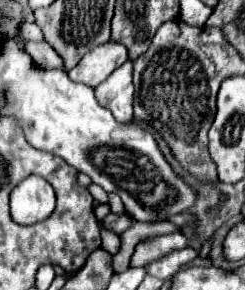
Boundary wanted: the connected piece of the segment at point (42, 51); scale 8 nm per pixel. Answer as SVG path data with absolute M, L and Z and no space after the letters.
M26 41L26 53L32 57L34 65L38 65L38 69L64 69L64 61L62 57L46 43L34 43L34 41Z

